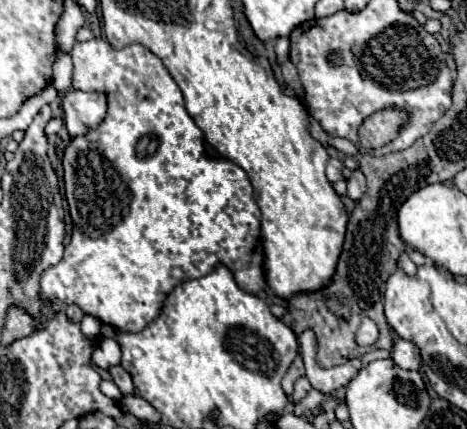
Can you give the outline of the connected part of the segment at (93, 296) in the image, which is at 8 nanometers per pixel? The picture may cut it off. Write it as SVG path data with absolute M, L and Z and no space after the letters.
M94 38L85 43L75 43L73 51L73 87L75 89L83 89L83 91L101 91L107 95L107 115L101 121L101 125L97 129L93 129L91 133L83 135L83 137L71 137L71 143L67 145L65 153L63 153L63 169L65 169L65 197L69 203L69 213L73 219L73 235L71 235L71 243L65 247L65 255L61 259L59 265L51 267L47 271L47 275L41 275L41 293L45 297L55 297L61 299L63 303L77 303L85 313L97 317L99 321L105 321L107 325L113 325L121 331L141 331L147 327L149 321L153 321L163 305L163 299L167 297L167 293L179 285L181 281L187 279L195 279L195 277L203 277L207 273L211 273L215 269L215 265L223 263L225 267L229 267L237 279L237 283L257 295L265 289L265 273L263 273L263 245L261 245L261 237L259 237L259 221L261 221L261 211L255 205L255 197L253 197L253 187L251 181L247 177L247 173L243 173L243 169L239 169L239 165L235 165L233 161L227 161L224 158L210 158L205 155L205 137L203 131L195 125L195 121L187 115L185 105L183 105L183 95L179 91L179 87L175 85L171 73L167 71L167 67L163 65L163 61L151 53L147 47L133 43L127 45L123 49L115 49L111 47L109 41L105 39Z

